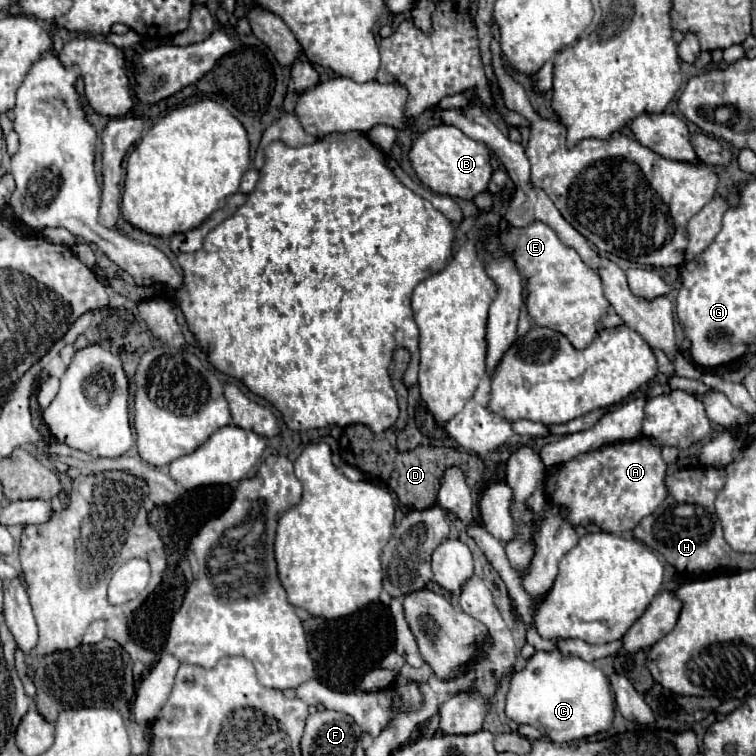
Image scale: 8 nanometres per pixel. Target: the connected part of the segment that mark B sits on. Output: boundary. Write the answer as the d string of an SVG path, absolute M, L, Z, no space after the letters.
M455 125L431 127L413 143L409 151L411 165L425 185L429 185L435 193L451 195L459 199L475 199L475 195L487 191L489 179L493 175L489 157L491 151L485 143L467 137Z

